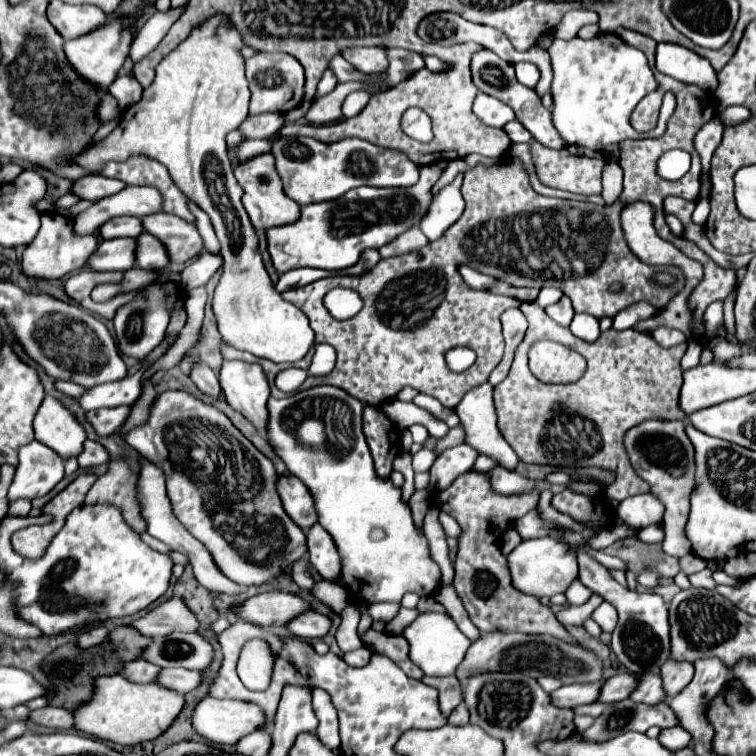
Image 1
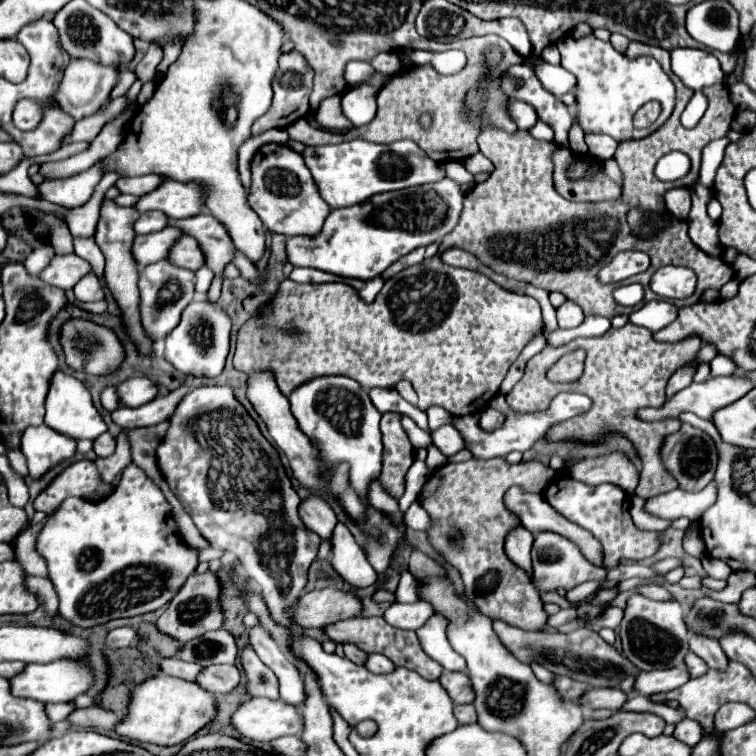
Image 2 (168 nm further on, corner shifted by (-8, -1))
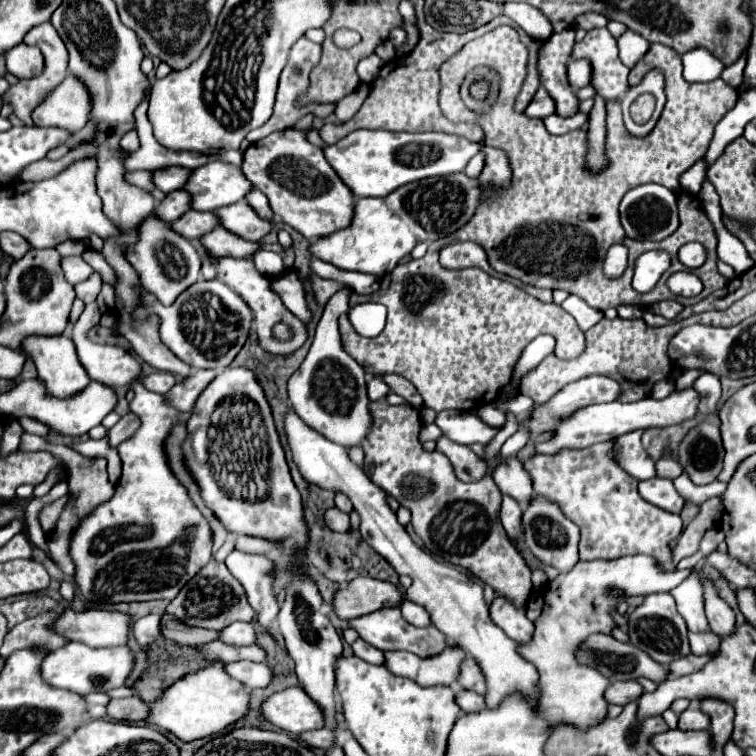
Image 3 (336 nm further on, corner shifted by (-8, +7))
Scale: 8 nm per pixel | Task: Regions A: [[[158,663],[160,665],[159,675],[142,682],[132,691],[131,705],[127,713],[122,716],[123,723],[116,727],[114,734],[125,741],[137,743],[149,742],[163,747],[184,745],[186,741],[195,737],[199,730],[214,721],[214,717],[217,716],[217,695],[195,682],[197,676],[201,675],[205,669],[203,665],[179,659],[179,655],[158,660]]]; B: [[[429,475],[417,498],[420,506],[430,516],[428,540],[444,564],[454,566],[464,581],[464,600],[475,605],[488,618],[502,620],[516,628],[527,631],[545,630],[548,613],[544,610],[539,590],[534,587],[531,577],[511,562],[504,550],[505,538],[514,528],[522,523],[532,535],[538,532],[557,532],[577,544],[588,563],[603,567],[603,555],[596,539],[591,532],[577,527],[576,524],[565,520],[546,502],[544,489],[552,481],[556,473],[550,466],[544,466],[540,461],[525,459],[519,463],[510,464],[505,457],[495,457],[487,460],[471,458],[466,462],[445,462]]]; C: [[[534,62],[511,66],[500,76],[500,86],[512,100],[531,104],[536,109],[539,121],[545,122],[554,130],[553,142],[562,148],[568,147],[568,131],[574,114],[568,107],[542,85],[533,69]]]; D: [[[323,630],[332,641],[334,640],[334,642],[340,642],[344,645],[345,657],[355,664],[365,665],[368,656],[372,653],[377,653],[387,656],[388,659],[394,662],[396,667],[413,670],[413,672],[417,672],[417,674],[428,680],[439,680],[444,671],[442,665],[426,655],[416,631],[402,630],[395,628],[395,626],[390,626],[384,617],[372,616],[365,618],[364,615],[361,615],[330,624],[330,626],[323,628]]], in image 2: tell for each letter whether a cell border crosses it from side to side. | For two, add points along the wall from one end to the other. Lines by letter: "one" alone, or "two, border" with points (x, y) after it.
A: two, border (160, 672), (177, 676), (194, 681)
B: two, border (542, 495), (528, 491), (520, 484), (513, 484), (503, 494), (504, 505), (520, 522)
C: one
D: two, border (344, 645), (346, 643), (354, 644), (369, 654)

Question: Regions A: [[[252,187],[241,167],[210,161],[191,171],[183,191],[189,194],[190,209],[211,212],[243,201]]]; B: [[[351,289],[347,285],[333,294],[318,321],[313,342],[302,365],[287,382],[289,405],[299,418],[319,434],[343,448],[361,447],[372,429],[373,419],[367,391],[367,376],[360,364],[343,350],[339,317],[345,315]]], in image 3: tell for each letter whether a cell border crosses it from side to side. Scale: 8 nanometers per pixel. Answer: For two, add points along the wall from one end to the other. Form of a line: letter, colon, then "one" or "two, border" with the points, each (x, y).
A: one
B: one

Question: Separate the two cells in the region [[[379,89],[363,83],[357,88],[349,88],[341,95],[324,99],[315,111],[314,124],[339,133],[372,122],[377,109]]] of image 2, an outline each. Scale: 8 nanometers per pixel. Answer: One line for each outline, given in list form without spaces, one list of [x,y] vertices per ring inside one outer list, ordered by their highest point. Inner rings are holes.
[[[365,82],[341,94],[340,107],[344,116],[352,122],[353,127],[369,124],[375,118],[379,107],[377,105],[378,91],[379,89]]]
[[[333,95],[328,99],[324,99],[315,111],[314,124],[330,131],[338,131],[339,133],[353,128],[352,122],[348,120],[340,107],[341,95]]]

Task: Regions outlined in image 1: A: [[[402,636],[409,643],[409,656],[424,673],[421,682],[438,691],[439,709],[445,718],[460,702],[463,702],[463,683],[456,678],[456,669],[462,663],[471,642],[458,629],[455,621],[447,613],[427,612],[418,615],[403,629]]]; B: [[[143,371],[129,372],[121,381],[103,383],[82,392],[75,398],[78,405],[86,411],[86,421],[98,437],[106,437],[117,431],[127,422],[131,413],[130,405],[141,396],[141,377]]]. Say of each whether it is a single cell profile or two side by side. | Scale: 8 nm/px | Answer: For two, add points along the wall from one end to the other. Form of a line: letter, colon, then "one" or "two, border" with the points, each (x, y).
A: two, border (425, 676), (440, 675), (454, 676)
B: two, border (129, 406), (101, 407), (90, 409), (86, 412)

